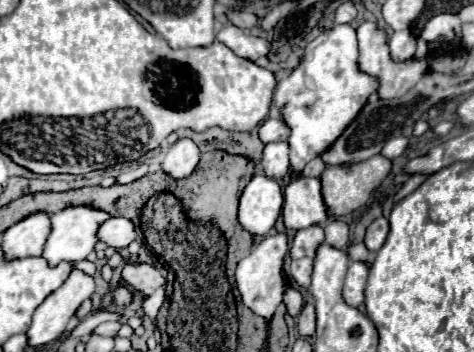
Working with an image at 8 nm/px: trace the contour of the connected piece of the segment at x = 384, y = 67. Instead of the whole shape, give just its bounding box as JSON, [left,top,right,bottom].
[356,22,428,98]

